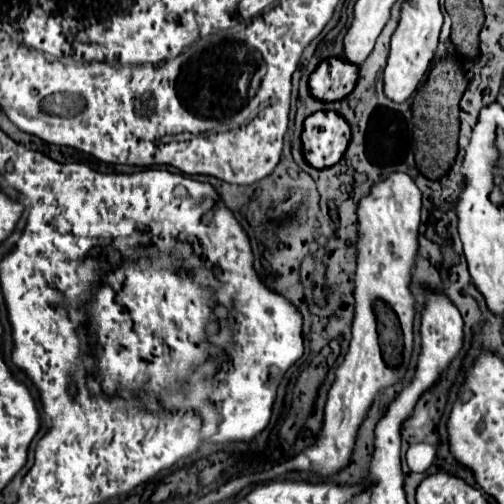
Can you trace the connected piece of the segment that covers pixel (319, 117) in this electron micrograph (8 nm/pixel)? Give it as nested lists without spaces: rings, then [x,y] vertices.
[[[316,111],[304,121],[302,155],[314,169],[332,167],[348,145],[348,125],[334,111]]]

